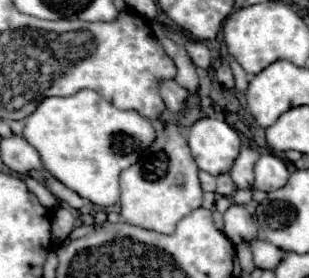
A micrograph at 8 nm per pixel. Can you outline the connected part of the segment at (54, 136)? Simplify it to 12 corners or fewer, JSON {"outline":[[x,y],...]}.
{"outline":[[97,91],[43,99],[23,137],[105,209],[157,133]]}

